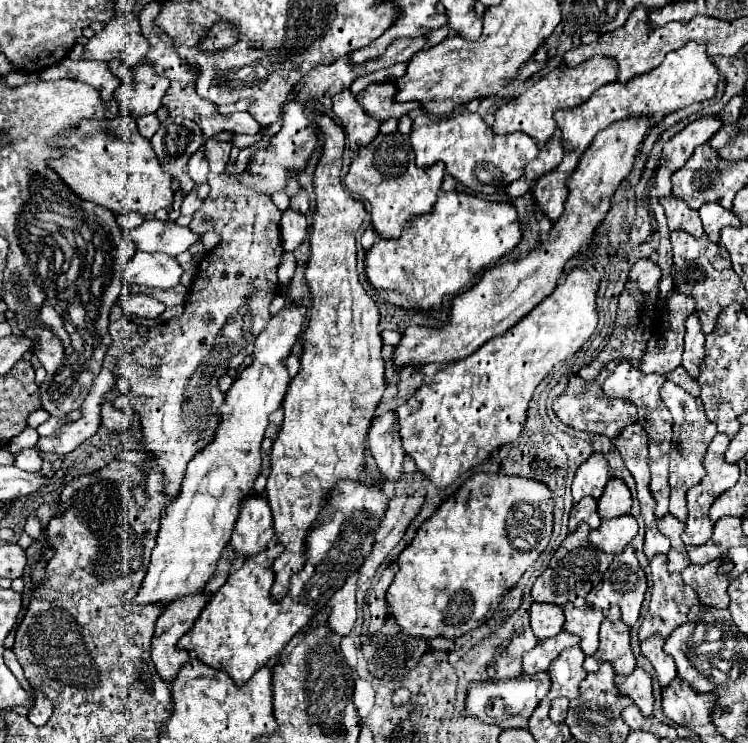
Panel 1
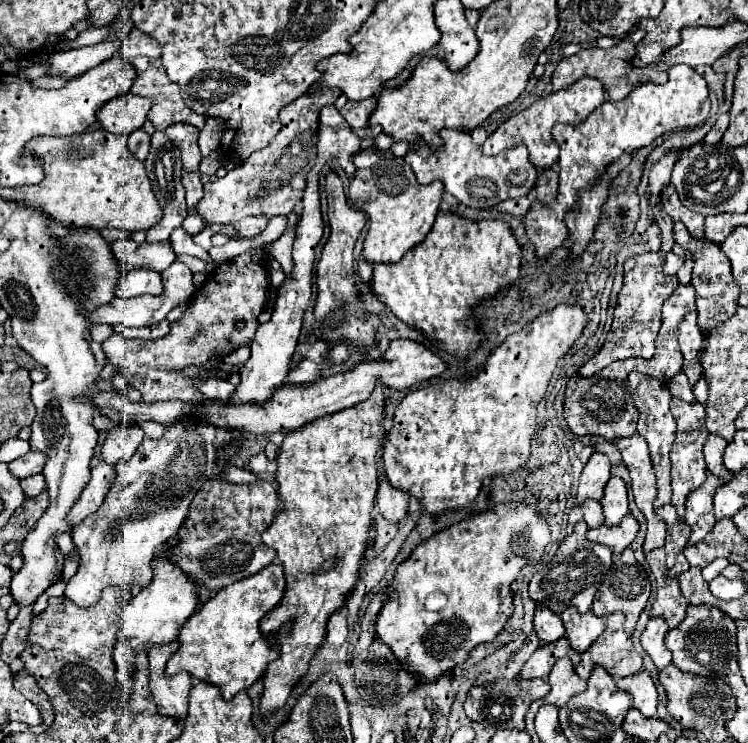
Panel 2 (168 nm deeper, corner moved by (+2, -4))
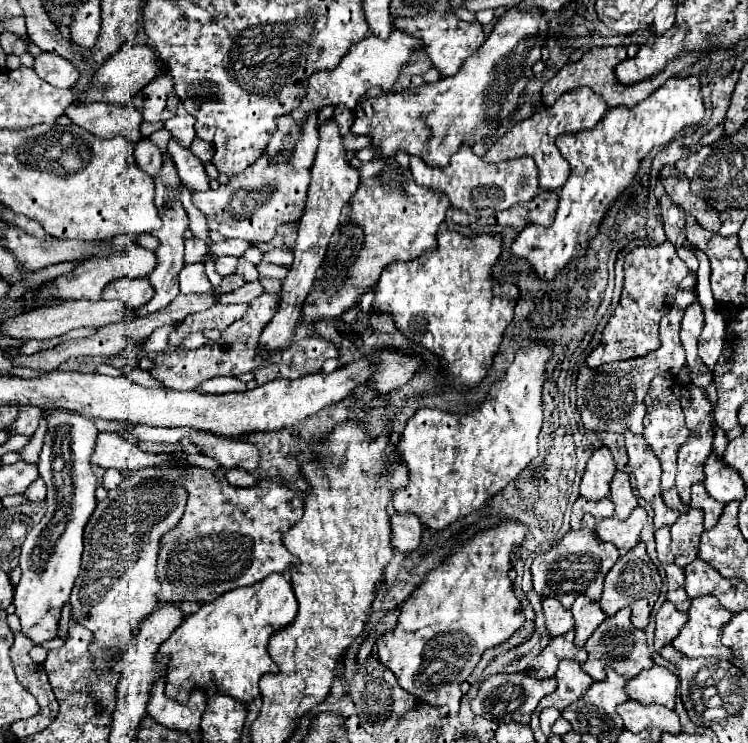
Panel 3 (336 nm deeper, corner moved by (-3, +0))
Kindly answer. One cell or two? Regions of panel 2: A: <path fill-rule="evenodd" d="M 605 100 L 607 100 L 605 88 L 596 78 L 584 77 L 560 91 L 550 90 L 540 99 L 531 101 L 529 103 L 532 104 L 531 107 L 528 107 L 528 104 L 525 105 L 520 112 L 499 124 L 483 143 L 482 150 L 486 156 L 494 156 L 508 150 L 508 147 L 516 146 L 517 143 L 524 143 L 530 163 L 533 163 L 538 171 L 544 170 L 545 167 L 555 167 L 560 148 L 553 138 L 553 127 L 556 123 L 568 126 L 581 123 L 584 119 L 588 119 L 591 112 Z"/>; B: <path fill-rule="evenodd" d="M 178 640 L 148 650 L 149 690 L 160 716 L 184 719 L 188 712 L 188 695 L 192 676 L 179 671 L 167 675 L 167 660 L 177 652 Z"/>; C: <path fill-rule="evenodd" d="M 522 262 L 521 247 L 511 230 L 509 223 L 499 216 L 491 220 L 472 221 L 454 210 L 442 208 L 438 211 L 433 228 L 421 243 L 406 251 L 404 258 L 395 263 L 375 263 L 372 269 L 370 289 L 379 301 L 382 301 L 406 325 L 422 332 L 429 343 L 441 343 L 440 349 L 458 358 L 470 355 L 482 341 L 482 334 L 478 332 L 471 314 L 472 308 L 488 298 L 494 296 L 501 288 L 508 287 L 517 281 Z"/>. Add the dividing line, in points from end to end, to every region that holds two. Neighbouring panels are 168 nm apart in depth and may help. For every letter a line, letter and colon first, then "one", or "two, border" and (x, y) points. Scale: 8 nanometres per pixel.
A: one
B: one
C: one

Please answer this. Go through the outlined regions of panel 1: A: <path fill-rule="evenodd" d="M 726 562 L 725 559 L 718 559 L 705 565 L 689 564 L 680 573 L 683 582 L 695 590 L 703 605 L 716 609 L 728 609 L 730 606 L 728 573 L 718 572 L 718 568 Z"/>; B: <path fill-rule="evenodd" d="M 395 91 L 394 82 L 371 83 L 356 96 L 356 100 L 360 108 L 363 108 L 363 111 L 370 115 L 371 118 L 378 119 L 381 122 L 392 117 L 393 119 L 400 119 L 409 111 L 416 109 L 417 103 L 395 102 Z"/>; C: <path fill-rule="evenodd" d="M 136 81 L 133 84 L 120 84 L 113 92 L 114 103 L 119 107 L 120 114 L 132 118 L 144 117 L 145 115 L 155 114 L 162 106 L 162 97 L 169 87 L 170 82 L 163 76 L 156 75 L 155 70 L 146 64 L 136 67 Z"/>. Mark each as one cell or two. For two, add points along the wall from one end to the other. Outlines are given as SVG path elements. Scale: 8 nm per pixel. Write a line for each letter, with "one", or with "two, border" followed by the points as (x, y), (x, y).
A: one
B: one
C: one

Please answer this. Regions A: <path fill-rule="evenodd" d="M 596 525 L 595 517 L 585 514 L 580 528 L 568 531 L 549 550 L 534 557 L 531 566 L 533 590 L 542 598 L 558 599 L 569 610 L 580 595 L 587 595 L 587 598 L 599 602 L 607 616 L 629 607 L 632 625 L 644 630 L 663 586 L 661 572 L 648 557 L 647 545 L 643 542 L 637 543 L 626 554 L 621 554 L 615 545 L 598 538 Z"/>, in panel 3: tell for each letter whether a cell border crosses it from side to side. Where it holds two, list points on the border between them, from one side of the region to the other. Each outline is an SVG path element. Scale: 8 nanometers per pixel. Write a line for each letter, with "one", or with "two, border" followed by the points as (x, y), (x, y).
A: two, border (621, 554), (603, 578), (599, 601)

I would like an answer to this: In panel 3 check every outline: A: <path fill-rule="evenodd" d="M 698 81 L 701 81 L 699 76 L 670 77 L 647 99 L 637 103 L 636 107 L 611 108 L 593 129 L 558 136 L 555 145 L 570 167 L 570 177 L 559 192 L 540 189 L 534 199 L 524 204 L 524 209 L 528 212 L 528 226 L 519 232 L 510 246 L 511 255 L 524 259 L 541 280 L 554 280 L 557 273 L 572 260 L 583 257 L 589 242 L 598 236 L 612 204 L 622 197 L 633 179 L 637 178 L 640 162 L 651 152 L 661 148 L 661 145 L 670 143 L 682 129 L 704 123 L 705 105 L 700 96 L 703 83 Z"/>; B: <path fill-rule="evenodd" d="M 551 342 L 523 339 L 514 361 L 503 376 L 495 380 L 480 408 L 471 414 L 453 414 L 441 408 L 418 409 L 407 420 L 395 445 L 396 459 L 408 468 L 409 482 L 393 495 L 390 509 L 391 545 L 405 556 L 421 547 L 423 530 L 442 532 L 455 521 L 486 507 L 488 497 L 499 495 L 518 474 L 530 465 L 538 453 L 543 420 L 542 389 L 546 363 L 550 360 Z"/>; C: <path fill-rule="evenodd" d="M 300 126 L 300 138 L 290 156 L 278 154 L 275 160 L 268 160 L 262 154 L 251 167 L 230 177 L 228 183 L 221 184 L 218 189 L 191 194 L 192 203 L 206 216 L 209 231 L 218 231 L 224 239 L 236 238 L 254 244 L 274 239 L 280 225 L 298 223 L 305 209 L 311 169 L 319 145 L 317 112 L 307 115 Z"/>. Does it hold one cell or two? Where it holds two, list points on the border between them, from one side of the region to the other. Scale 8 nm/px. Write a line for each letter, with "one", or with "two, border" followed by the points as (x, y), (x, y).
A: two, border (559, 192), (557, 208), (550, 224), (548, 226), (528, 224)
B: two, border (392, 509), (394, 508), (402, 514), (410, 513), (415, 515), (424, 528)
C: one

